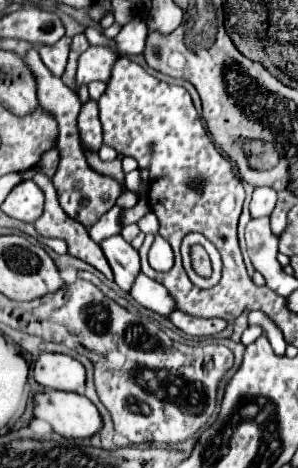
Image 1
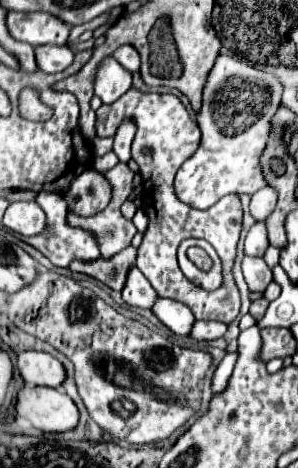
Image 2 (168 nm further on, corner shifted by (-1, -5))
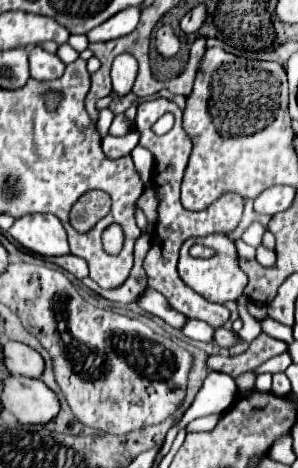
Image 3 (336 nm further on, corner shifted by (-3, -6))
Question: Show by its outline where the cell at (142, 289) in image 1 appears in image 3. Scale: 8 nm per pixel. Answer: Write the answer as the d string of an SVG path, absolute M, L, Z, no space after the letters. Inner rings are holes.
M187 319L185 321L185 327L181 327L181 333L189 339L195 339L195 341L205 341L205 343L211 343L213 339L213 327L207 325L205 321L199 321L199 319Z

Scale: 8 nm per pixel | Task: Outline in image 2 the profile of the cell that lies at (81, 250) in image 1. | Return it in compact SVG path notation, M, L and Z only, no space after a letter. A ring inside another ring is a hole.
M127 246L127 250L115 254L111 260L95 260L95 262L71 262L71 272L81 272L87 274L99 282L103 282L105 286L109 286L111 290L121 292L127 280L127 274L131 270L131 266L135 264L135 256L137 256L137 248L135 246Z

